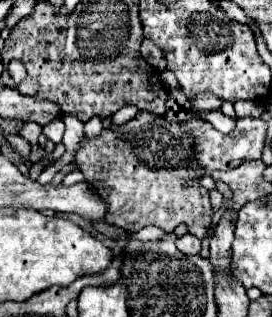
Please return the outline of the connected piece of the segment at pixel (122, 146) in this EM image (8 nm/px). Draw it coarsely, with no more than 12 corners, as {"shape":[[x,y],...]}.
{"shape":[[138,113],[74,159],[130,233],[204,237],[210,193],[184,187],[192,137]]}

